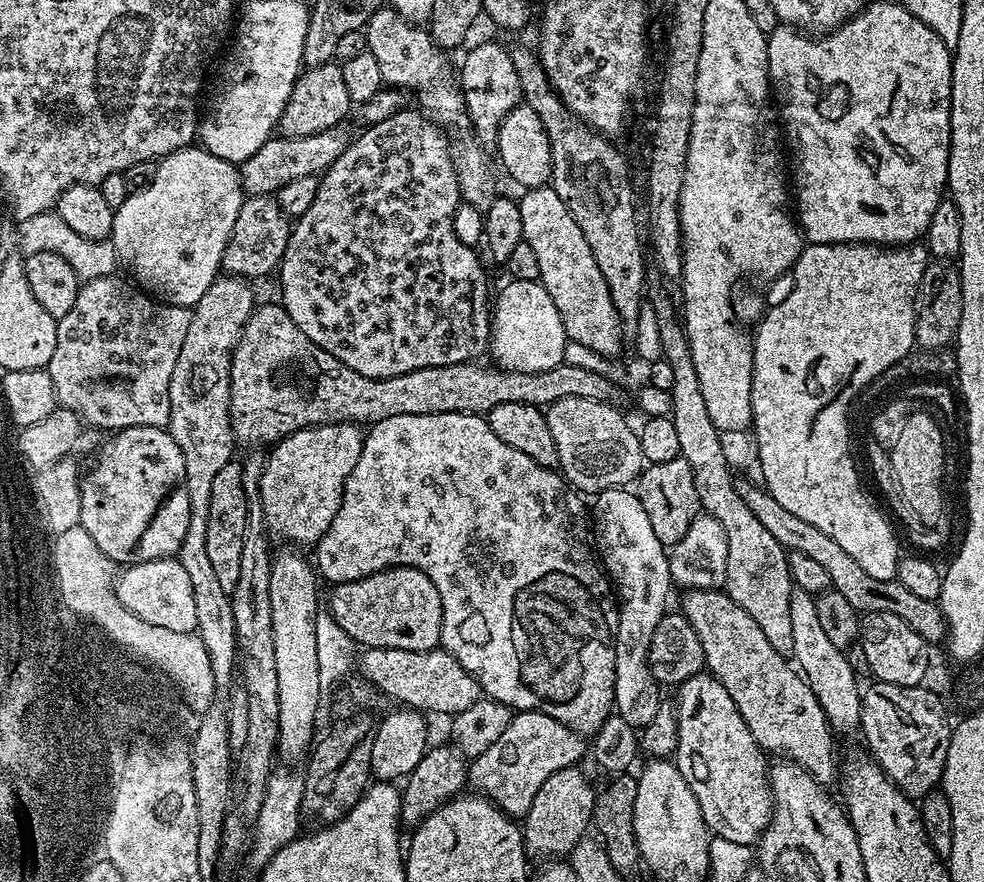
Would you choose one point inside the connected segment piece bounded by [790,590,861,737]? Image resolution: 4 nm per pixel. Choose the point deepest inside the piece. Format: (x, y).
(825, 667)

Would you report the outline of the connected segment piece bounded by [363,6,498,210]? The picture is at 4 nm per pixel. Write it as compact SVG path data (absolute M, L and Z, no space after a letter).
M390 6L379 8L368 19L363 34L366 51L374 54L385 85L389 89L410 88L416 92L416 100L421 104L417 105L424 115L450 137L452 165L458 178L461 201L481 210L488 208L490 202L498 195L496 180L492 177L492 164L484 153L487 151L472 131L472 123L464 105L464 95L460 93L453 65L451 68L447 58L444 57L447 56L445 49L432 41L432 34L427 27L410 23Z

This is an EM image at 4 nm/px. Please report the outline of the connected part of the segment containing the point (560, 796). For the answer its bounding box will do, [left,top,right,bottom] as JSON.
[522,766,597,858]

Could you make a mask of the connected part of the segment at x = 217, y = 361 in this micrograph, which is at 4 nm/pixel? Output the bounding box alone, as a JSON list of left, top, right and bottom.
[166,274,254,686]

